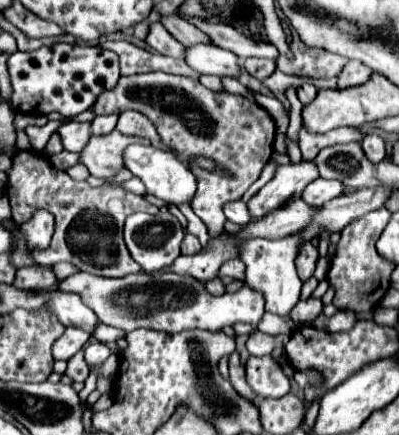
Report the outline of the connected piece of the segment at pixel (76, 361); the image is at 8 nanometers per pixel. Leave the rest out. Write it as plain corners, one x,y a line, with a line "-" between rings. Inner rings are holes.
78,351
74,357
68,359
66,377
70,377
72,381
82,381
82,383
84,383
84,381
88,379
88,375
90,375
90,369
88,369
88,365
86,365
86,361
84,361
82,351

